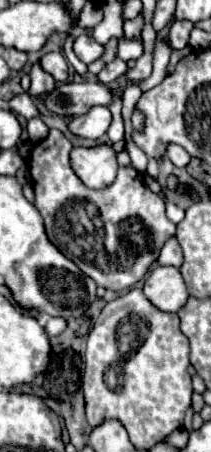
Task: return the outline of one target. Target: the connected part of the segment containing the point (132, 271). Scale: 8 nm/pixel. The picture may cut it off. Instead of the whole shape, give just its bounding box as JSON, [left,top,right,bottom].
[29,128,175,292]

